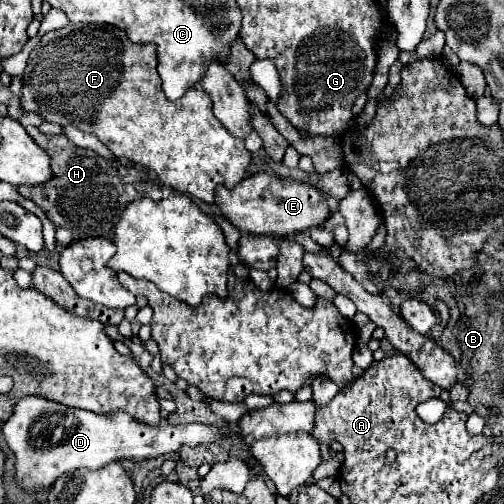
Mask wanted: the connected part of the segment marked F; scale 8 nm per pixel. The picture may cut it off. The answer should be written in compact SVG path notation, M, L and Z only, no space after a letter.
M69 23L63 29L45 33L27 59L21 107L41 115L45 121L73 125L85 133L97 135L117 159L127 159L153 169L163 185L185 191L205 203L215 201L213 189L219 183L225 187L237 187L241 179L247 177L251 163L251 153L245 147L245 141L231 135L213 115L209 93L191 87L181 99L169 101L157 73L155 45L135 45L123 29L113 25Z

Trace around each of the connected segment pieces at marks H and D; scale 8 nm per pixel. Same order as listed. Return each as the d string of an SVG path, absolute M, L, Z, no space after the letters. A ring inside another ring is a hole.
M27 125L25 131L29 137L51 157L53 179L43 185L21 185L17 191L39 205L55 227L71 229L77 239L81 237L109 237L115 225L115 219L121 217L121 205L139 199L151 197L161 199L161 185L153 179L147 179L135 167L127 167L119 161L109 161L93 151L79 149L65 135L45 135L37 127Z
M27 395L15 403L11 417L3 425L3 437L15 455L15 483L19 483L25 493L41 493L69 471L81 467L101 469L113 461L139 463L163 453L177 453L183 445L195 447L199 443L215 441L219 431L201 423L149 427L133 421L133 417L125 413L103 417L65 407L39 395Z

